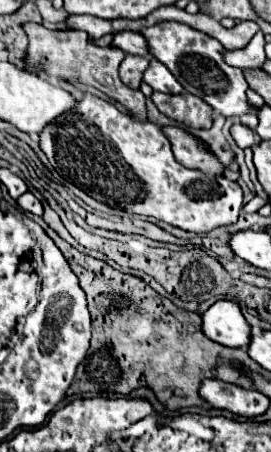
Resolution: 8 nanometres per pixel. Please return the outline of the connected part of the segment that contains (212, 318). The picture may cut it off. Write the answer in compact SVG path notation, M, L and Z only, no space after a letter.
M218 300L202 314L202 328L208 338L222 346L246 348L250 344L250 326L242 316L238 302Z

